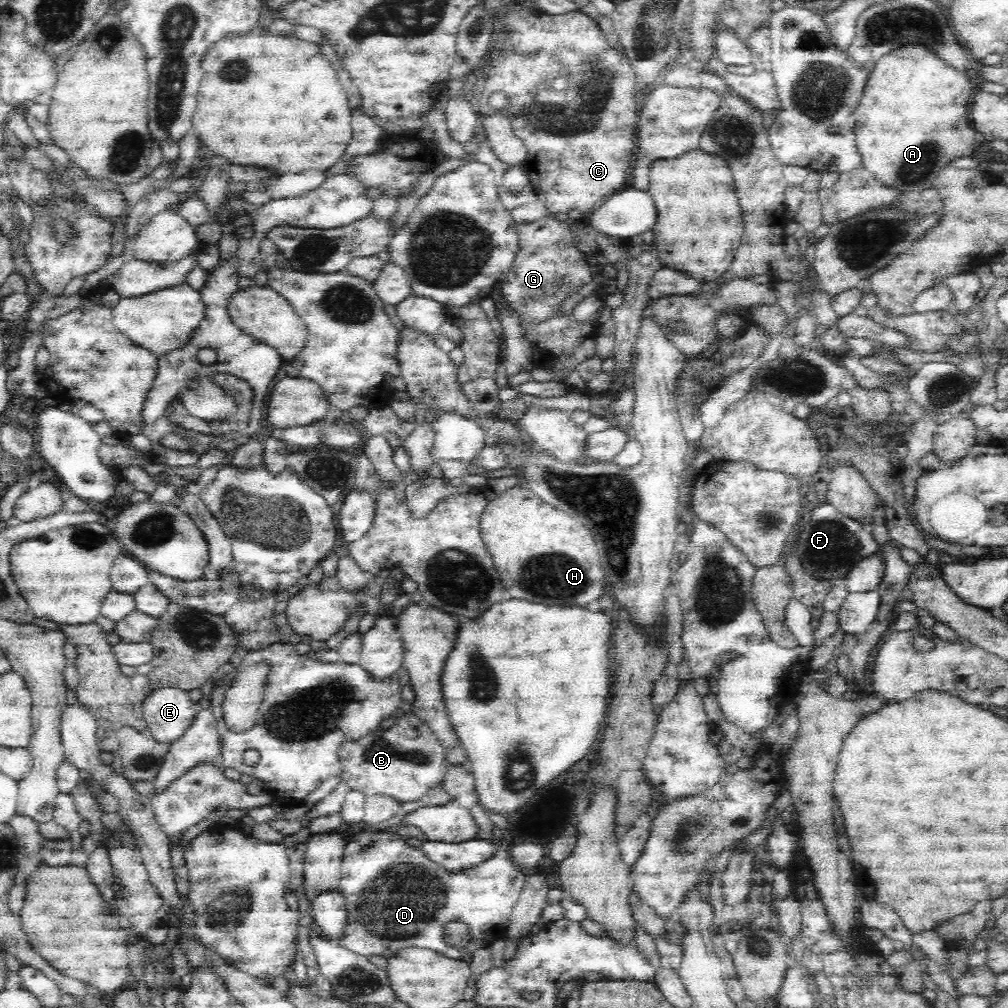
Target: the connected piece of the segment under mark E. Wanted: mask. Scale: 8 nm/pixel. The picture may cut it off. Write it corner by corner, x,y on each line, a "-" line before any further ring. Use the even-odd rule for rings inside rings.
174,687
152,689
142,708
147,734
167,749
186,734
197,713
188,691

